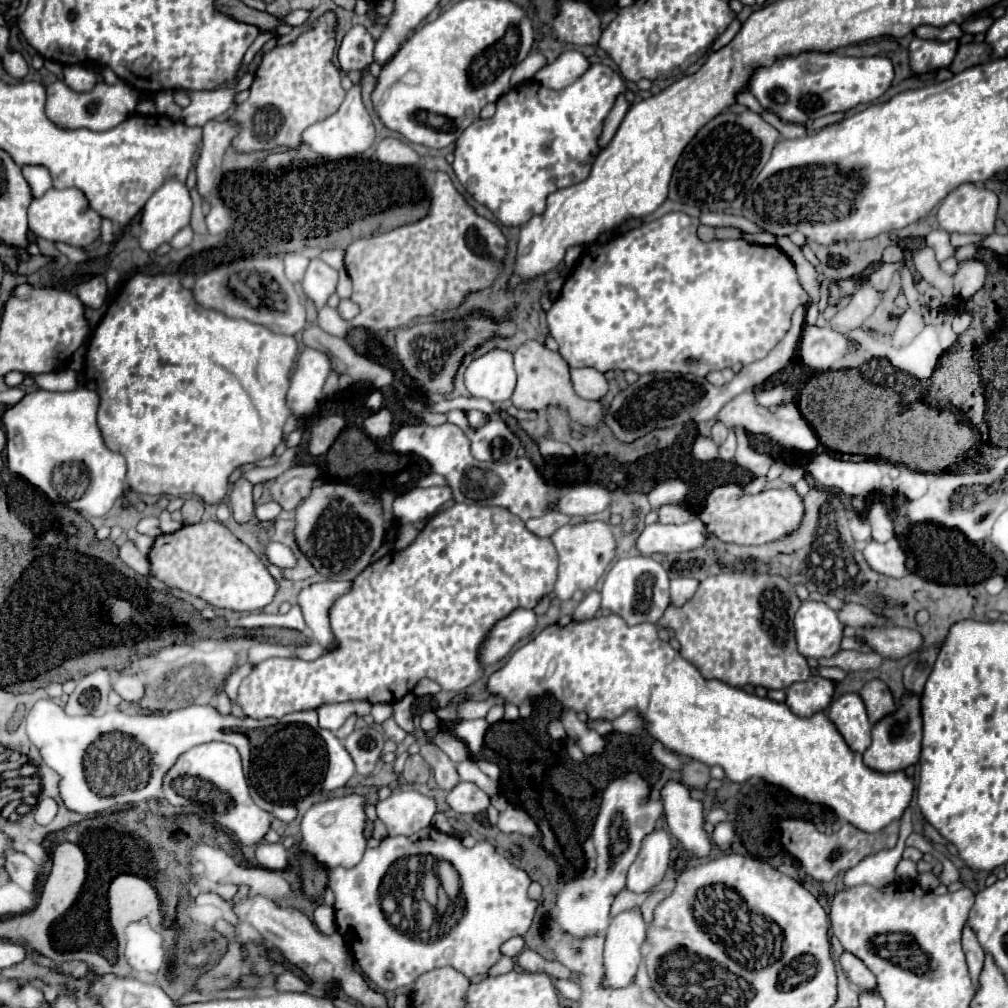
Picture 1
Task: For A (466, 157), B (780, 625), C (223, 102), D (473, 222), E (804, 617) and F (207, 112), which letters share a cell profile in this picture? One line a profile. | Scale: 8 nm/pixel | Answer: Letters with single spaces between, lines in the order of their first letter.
A
B
C F
D
E

